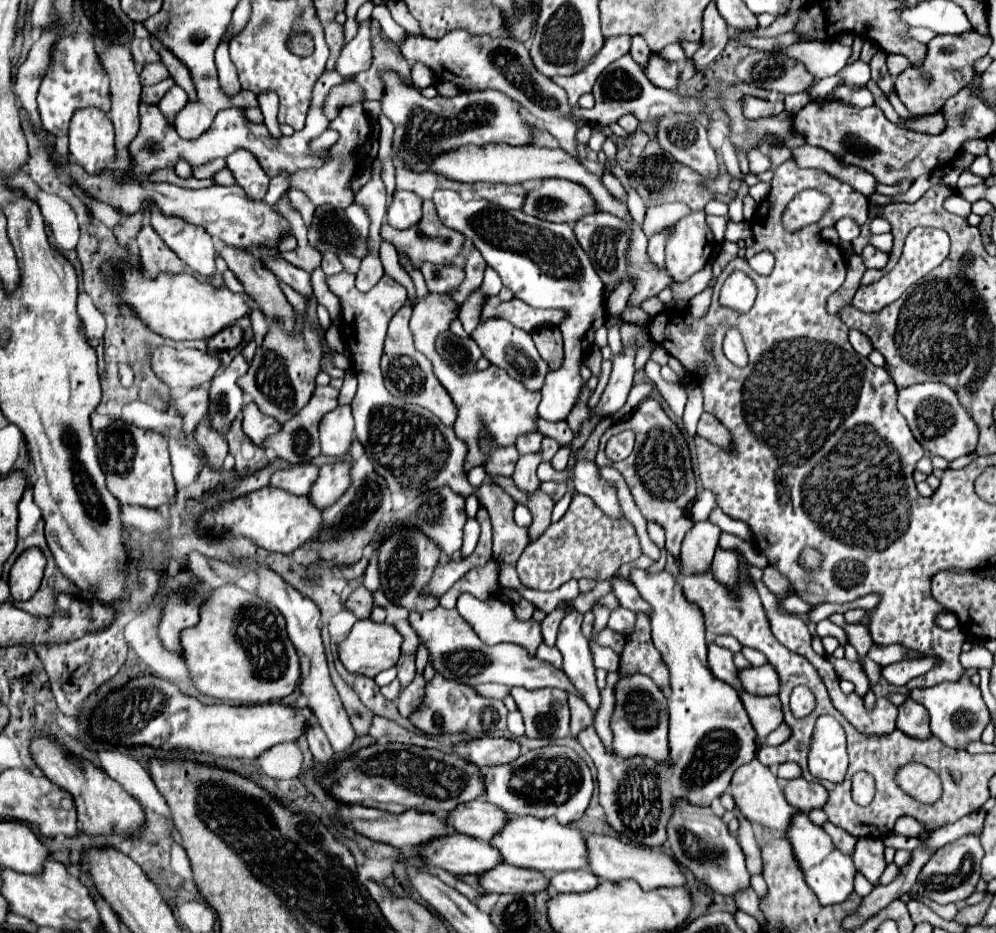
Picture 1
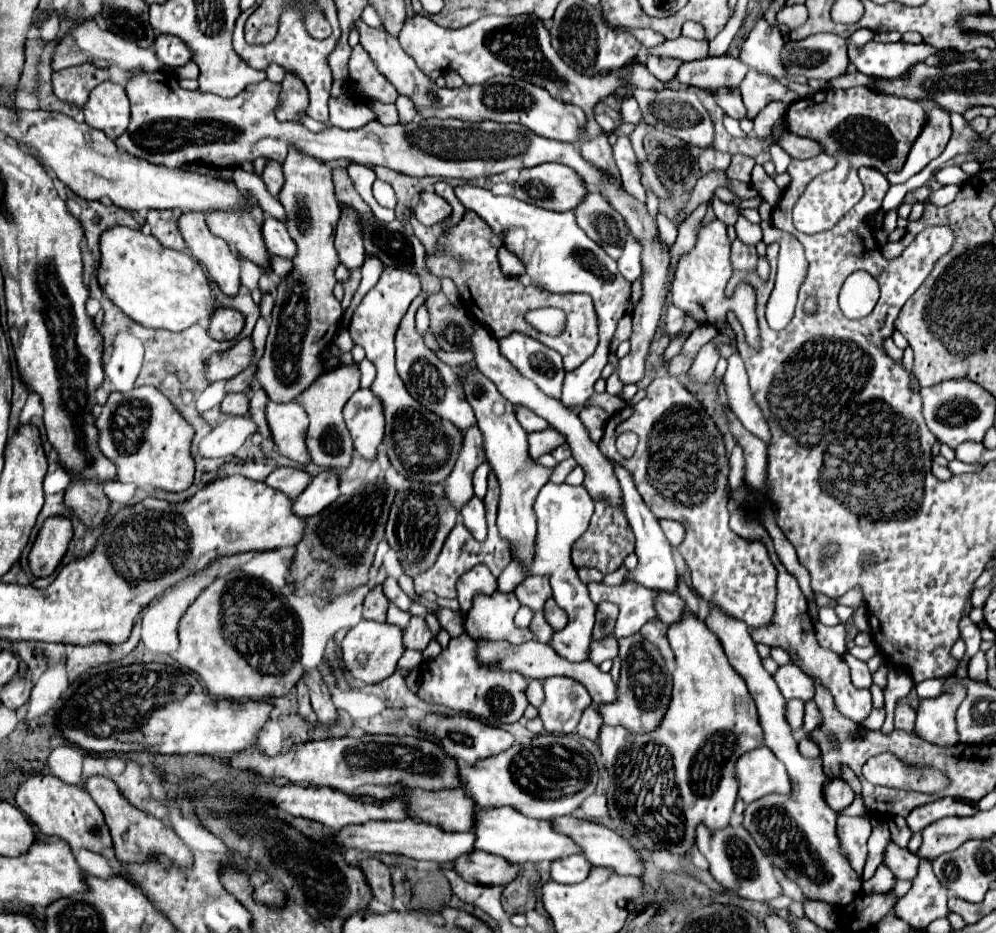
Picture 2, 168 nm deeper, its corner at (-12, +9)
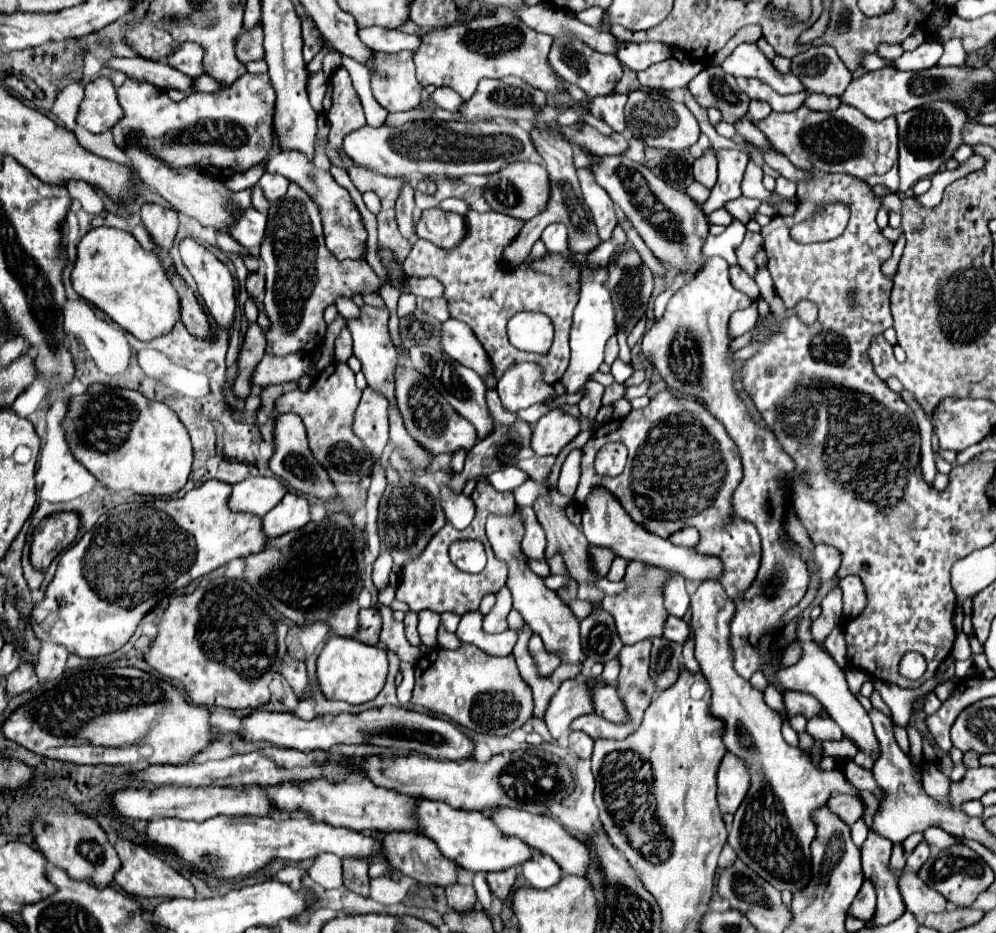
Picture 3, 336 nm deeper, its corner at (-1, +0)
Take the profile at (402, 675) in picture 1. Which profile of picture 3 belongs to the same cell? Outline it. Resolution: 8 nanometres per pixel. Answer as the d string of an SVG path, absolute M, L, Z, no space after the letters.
M409 611L407 615L405 615L405 635L407 635L407 641L411 643L411 645L419 645L419 635L417 635L417 613L413 613L413 611Z

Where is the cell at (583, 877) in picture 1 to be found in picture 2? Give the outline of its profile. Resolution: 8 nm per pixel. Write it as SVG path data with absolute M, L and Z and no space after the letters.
M572 854L566 858L554 860L550 876L552 876L552 880L556 880L560 884L576 884L588 876L590 868L592 866L588 866L588 862L584 862L582 854Z

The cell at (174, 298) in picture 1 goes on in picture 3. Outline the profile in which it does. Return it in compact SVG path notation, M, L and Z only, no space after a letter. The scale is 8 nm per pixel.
M97 227L89 231L79 247L71 273L73 289L89 303L107 313L119 327L139 341L167 335L179 321L181 301L171 283L171 275L153 251L145 251L139 241L121 229Z

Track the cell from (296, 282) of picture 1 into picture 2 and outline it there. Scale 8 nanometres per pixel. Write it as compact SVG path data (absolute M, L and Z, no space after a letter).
M266 216L264 224L262 224L262 238L264 238L264 244L266 244L270 254L282 256L282 258L288 258L288 260L294 258L296 244L292 242L282 220Z

